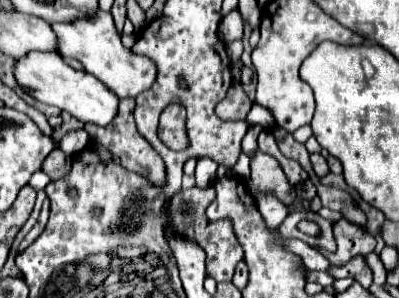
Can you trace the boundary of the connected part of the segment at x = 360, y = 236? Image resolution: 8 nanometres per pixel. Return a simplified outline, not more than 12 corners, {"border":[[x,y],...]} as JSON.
{"border":[[346,219],[334,223],[336,253],[314,247],[340,267],[374,251],[374,237]]}

